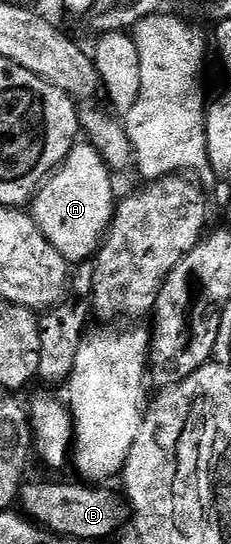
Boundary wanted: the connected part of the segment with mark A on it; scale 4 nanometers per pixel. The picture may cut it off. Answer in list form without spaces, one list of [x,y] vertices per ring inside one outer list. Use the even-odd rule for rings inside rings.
[[[77,142],[69,150],[63,163],[39,185],[39,190],[29,205],[29,215],[34,218],[41,234],[67,259],[68,265],[78,266],[90,261],[99,251],[103,238],[107,235],[108,228],[111,227],[111,220],[115,217],[117,195],[115,196],[111,179],[113,179],[113,173],[101,158],[98,150],[89,142]]]

